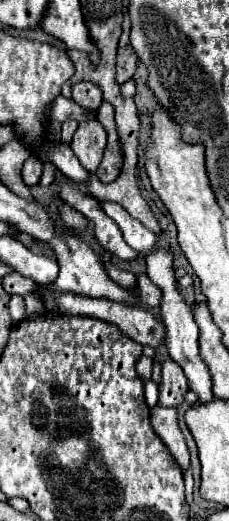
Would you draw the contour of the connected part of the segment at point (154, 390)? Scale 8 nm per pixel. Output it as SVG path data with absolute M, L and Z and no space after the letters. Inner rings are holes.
M148 380L148 382L144 384L144 396L146 396L148 406L150 406L150 408L154 408L154 406L156 406L156 402L158 402L158 384L156 384L156 382L152 382L152 380Z

